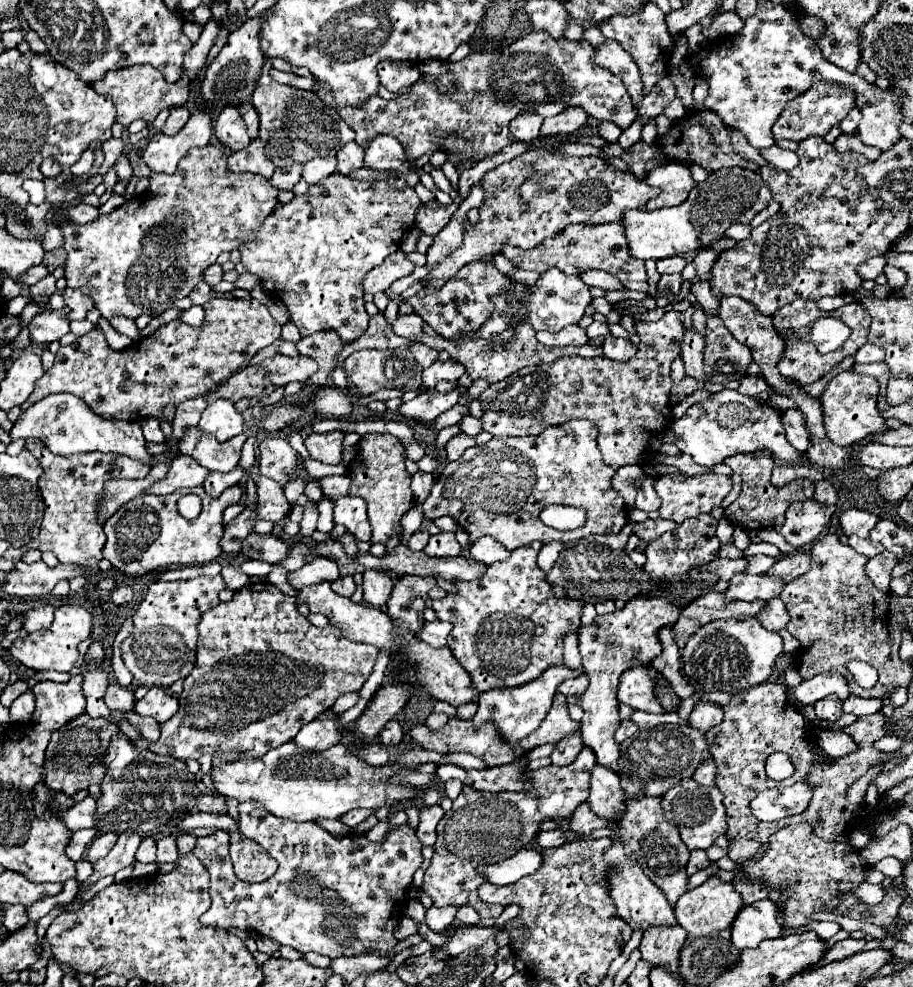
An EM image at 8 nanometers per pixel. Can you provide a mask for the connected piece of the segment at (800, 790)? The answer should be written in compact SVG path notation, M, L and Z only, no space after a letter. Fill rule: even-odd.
M800 781L784 789L766 789L752 801L752 815L760 821L780 821L801 814L810 805L812 789Z

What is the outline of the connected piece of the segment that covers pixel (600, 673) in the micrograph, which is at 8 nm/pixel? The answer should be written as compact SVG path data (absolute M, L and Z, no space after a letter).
M642 597L626 603L622 611L596 615L590 625L582 625L578 629L580 639L580 655L582 667L590 677L588 689L578 697L578 705L584 709L582 717L582 741L592 747L598 763L610 769L618 767L620 745L614 739L614 733L620 725L616 687L620 683L620 675L632 665L648 665L662 651L662 643L658 639L660 627L672 627L680 615L680 607L674 607L666 597Z

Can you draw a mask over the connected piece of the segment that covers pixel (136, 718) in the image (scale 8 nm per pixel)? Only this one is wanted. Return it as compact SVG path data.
M130 711L124 715L124 719L138 729L138 733L148 739L148 741L156 741L160 737L160 731L158 731L158 723L152 719L152 717L142 717L142 715L136 715L136 711Z

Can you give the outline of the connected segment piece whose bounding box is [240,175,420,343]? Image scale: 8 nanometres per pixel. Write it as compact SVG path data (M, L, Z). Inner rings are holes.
M330 175L320 185L310 185L308 193L294 197L290 203L278 203L276 211L264 219L256 239L240 245L242 265L248 273L254 273L270 297L280 299L290 311L292 323L300 335L314 335L318 331L336 331L344 343L358 339L368 329L368 313L364 309L364 275L380 265L390 253L396 253L400 239L416 221L420 199L404 179L388 181L354 181L344 175Z

